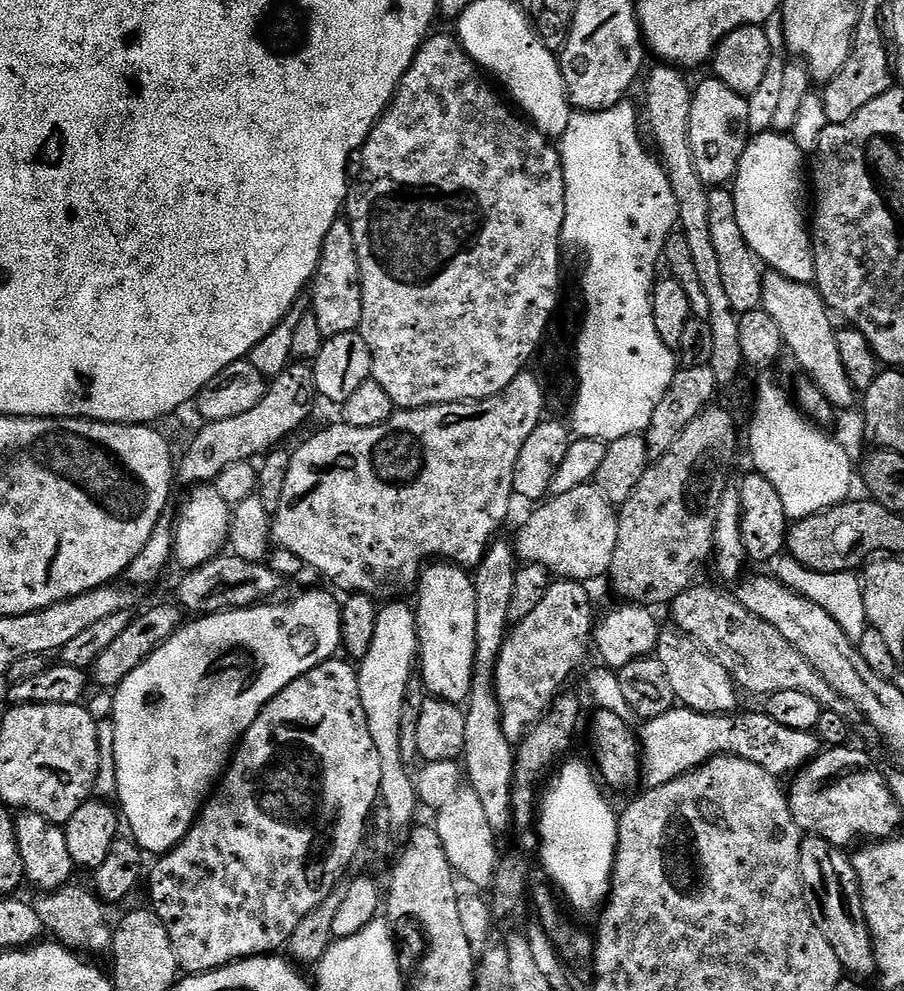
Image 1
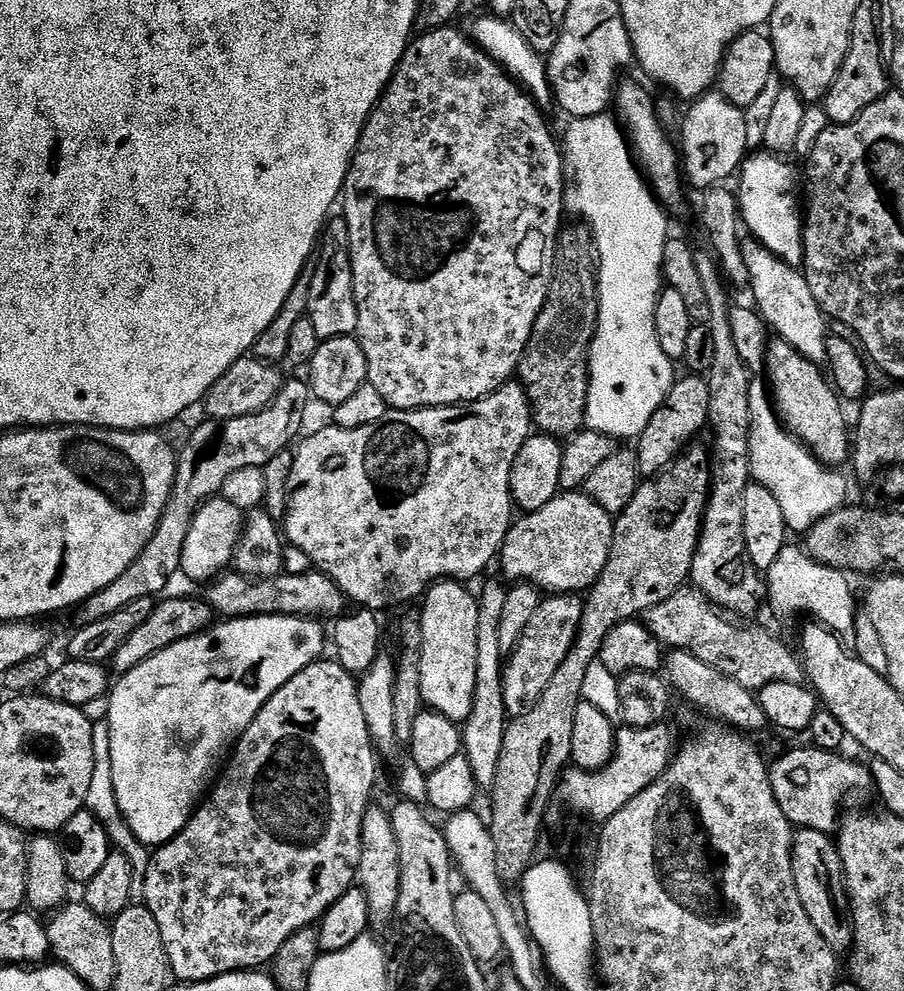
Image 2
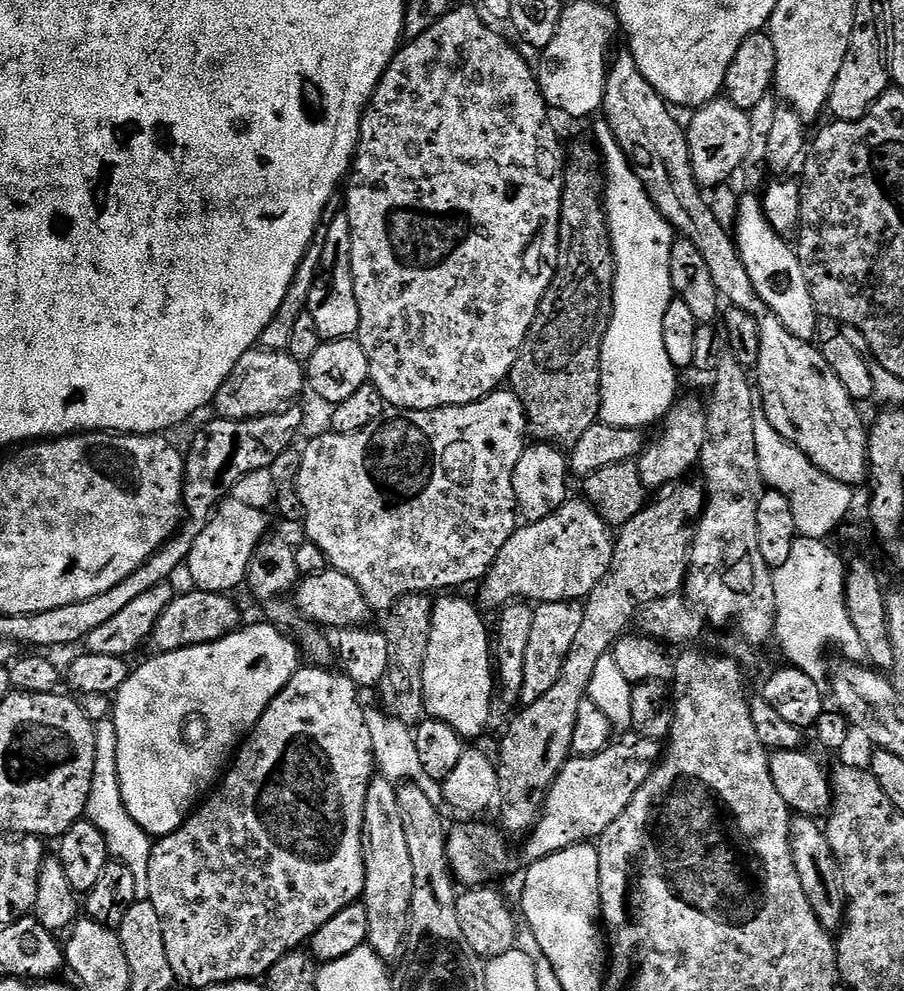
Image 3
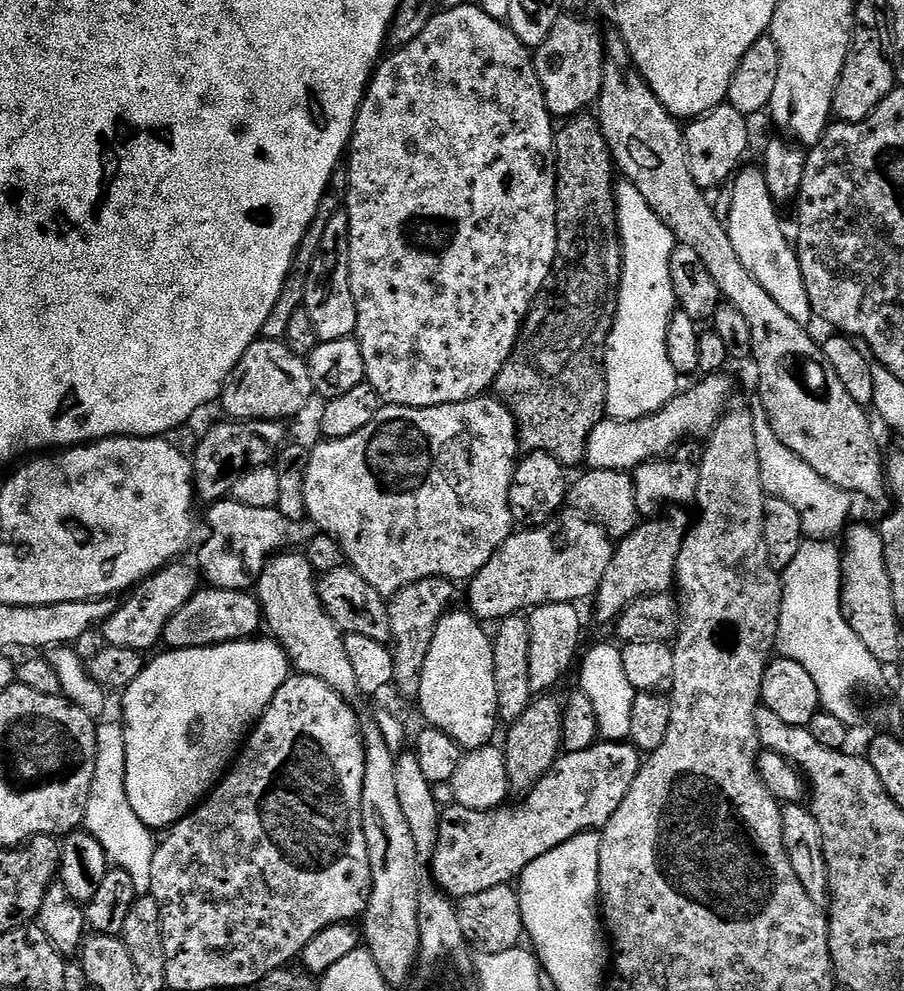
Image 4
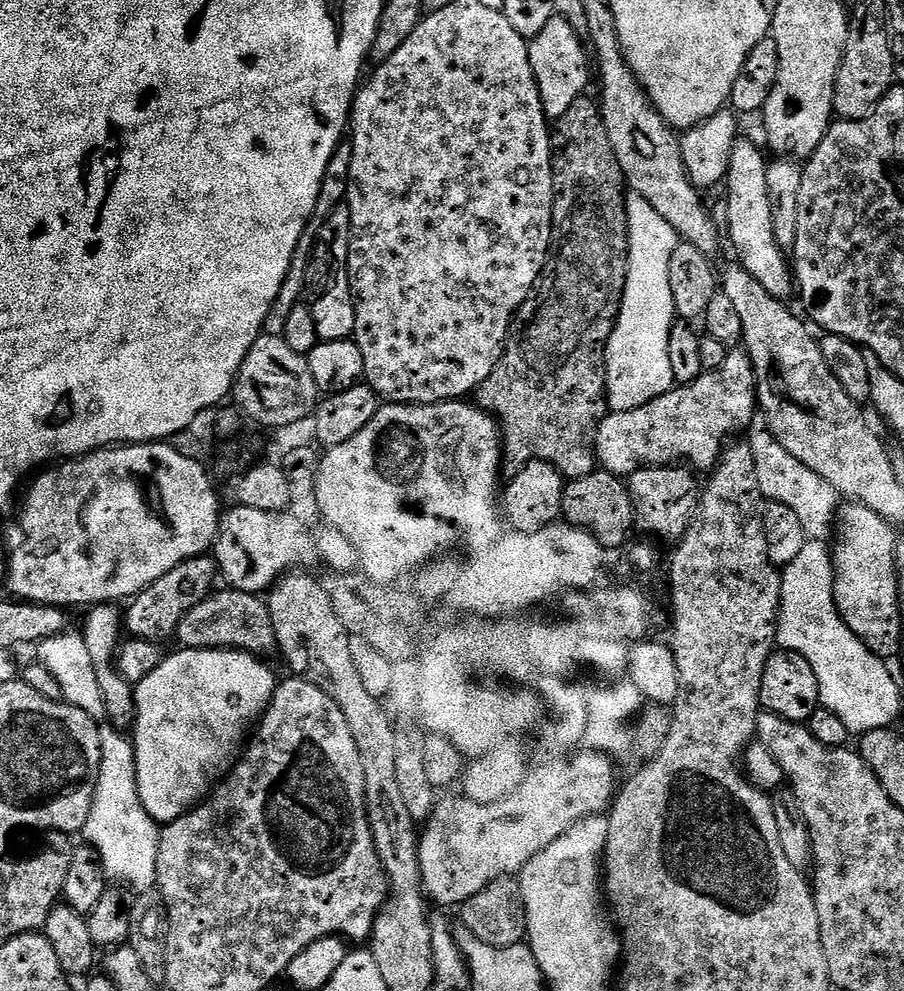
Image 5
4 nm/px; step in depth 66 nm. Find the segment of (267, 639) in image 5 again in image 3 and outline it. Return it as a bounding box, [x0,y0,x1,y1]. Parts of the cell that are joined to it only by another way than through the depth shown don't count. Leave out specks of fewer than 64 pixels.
[150,590,241,653]

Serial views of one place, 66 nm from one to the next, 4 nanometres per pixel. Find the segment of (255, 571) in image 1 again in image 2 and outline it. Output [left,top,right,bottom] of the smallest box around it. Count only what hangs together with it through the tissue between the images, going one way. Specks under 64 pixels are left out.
[206,570,345,618]

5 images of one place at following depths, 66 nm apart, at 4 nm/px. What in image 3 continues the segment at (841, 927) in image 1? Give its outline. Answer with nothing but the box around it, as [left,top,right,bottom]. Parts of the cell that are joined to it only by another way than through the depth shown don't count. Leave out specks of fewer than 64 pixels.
[788,815,846,933]

